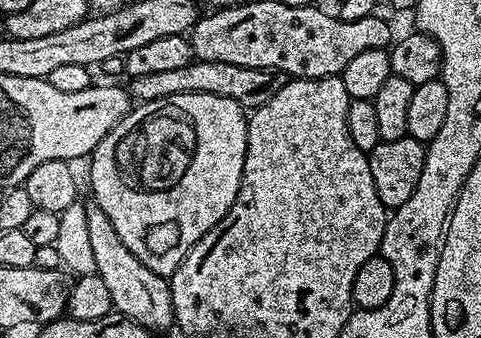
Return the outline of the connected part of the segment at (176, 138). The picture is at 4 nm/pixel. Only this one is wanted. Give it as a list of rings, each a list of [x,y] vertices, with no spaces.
[[[192,92],[191,94],[171,94],[167,98],[158,100],[146,100],[130,107],[127,115],[107,134],[107,138],[103,138],[103,142],[99,142],[99,146],[92,152],[91,159],[88,161],[88,163],[90,162],[89,184],[93,187],[92,199],[103,210],[103,214],[107,214],[107,218],[111,218],[119,238],[123,238],[123,246],[127,246],[127,250],[131,250],[131,254],[135,254],[135,258],[139,258],[139,262],[143,262],[143,266],[151,266],[151,270],[155,270],[155,274],[160,276],[172,277],[173,271],[180,266],[186,254],[193,249],[195,242],[199,242],[199,238],[203,238],[203,234],[207,234],[207,230],[216,226],[227,214],[227,210],[231,210],[231,206],[239,194],[239,186],[243,178],[248,129],[247,112],[239,102],[235,102],[231,98],[223,98],[219,94],[195,94]]]

